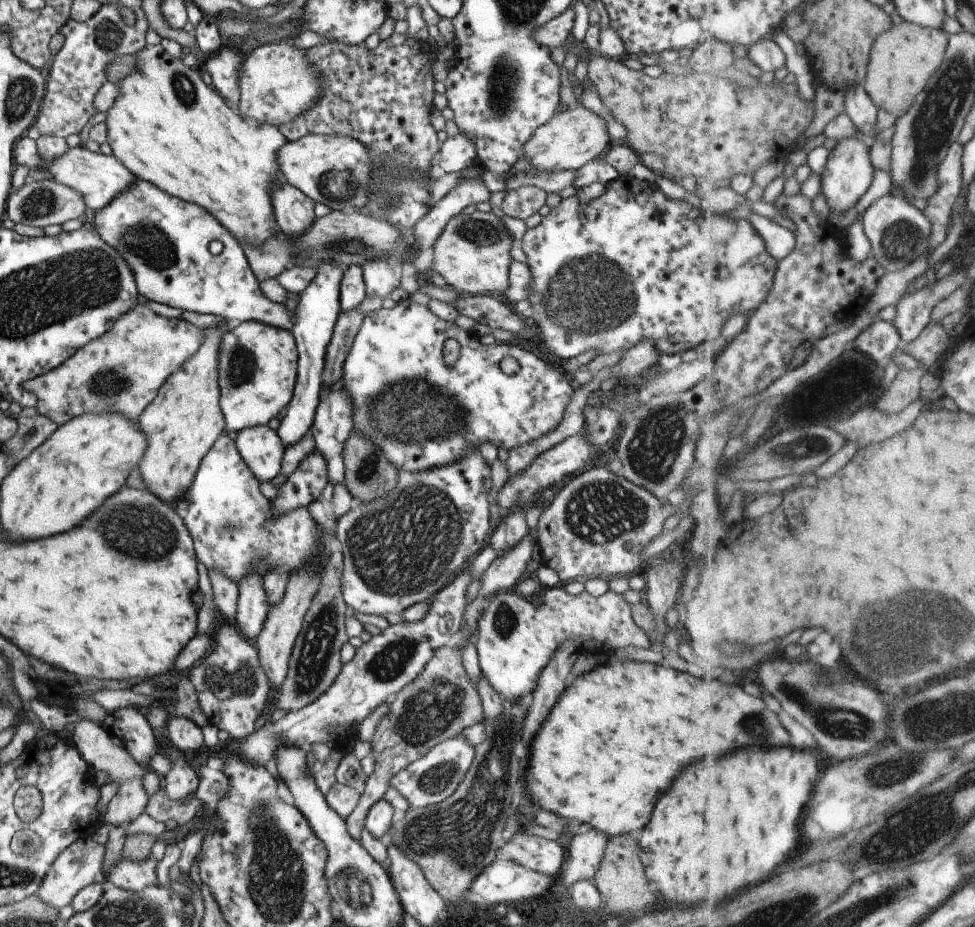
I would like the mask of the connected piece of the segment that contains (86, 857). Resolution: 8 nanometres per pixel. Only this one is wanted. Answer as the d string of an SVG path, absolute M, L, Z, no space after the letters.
M79 838L69 844L65 850L57 854L55 860L51 863L51 868L47 870L43 880L43 884L38 887L36 894L39 900L51 908L61 908L71 902L71 899L84 886L91 884L97 879L101 872L101 862L105 856L105 844L99 844L88 838Z

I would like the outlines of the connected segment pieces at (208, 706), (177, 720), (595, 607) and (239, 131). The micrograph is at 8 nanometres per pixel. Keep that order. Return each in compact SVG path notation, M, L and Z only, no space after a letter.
M221 619L212 631L212 646L188 673L197 696L199 710L209 724L227 732L230 741L242 741L261 721L271 697L269 682L259 668L256 648L245 640L233 622Z
M168 717L165 726L167 727L167 738L173 748L179 752L193 755L204 748L201 728L185 717Z
M563 585L542 589L541 594L541 604L533 606L511 590L499 591L483 608L475 626L475 650L480 672L489 686L507 702L513 704L529 697L537 686L537 674L565 640L587 638L587 642L595 643L597 651L606 654L625 646L651 649L647 632L633 622L631 604L625 602L622 594L607 591L593 598L582 591L569 595Z
M145 44L132 55L135 56L135 70L115 84L119 88L119 96L109 100L103 121L111 155L136 178L151 182L171 196L205 208L235 236L236 241L259 246L271 238L276 227L269 194L273 188L279 188L275 154L285 144L285 137L276 126L241 117L227 106L215 89L203 83L201 70L185 66L180 58L171 58L160 44Z

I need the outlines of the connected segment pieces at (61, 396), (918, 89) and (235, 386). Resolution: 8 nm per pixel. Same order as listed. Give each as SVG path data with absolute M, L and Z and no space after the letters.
M139 301L105 334L81 346L57 368L23 382L21 388L35 394L36 412L53 420L57 427L87 412L105 414L111 410L136 422L161 384L197 352L201 340L203 329L180 318L159 316Z
M904 20L891 27L889 32L877 36L871 48L864 87L878 108L895 115L897 118L909 112L917 96L925 90L929 80L944 64L948 52L950 34L937 28L927 28Z
M243 321L221 336L217 354L217 386L224 433L265 426L285 410L295 386L297 359L290 330L257 321Z

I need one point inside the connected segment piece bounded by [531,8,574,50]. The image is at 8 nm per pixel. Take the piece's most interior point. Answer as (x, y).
(552, 34)

